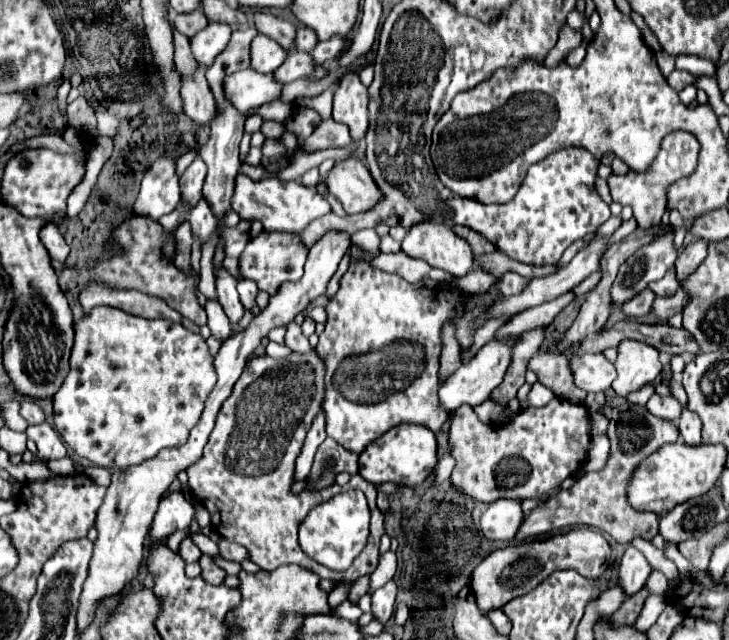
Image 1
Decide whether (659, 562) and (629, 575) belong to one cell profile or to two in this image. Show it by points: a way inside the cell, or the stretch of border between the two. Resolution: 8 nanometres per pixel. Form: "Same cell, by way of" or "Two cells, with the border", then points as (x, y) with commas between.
Two cells, with the border (631, 544), (635, 548), (638, 548), (638, 550), (640, 550), (644, 554), (644, 556), (646, 556), (646, 559), (652, 566), (653, 570)

